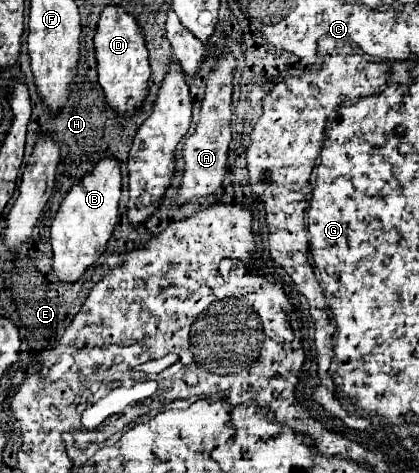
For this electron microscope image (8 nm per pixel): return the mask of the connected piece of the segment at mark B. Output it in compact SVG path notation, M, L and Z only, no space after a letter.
M113 156L97 160L89 174L79 178L63 198L59 214L51 224L53 272L61 282L77 282L79 276L105 252L107 240L117 222L117 206L121 196L121 170Z

